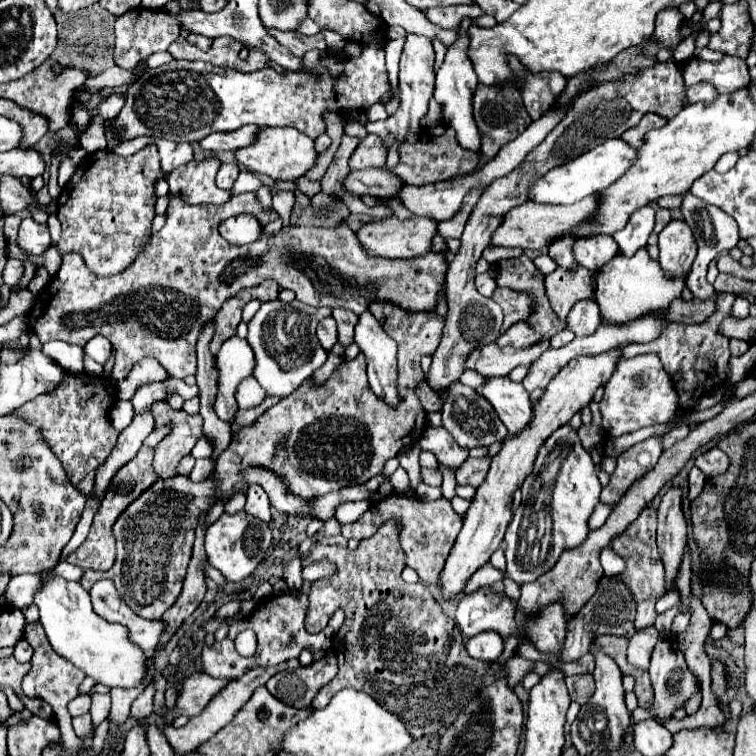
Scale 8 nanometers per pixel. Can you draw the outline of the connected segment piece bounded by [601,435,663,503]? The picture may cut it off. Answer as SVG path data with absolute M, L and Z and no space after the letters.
M653 435L653 437L633 445L625 453L621 453L609 485L603 487L603 491L601 491L601 501L603 503L617 503L625 495L625 491L643 473L651 471L663 453L661 443L663 443L663 435Z

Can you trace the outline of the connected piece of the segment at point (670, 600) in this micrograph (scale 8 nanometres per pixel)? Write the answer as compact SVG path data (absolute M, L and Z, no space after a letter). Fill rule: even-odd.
M673 587L673 589L669 589L669 593L665 593L665 595L657 601L657 611L663 613L663 611L679 605L679 601L681 601L681 595L679 595L679 591Z

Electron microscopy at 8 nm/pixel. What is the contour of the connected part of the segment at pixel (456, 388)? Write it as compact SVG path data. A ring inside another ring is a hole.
M461 381L451 383L451 387L445 391L445 403L443 403L443 427L453 435L453 439L461 447L477 447L477 445L491 445L507 435L505 425L499 421L493 405L481 397L473 387L463 385Z

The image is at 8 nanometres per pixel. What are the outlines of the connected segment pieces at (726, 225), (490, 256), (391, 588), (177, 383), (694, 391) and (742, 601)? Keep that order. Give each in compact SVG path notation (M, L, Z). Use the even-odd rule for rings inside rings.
M685 193L685 199L683 199L683 205L681 205L681 211L683 211L683 219L685 223L691 227L695 239L697 239L697 245L699 245L699 251L697 251L697 257L691 265L691 273L687 277L687 287L691 289L691 293L697 297L697 299L709 299L715 289L713 285L709 285L705 281L705 273L707 273L707 265L719 255L719 251L729 251L737 245L739 241L739 233L737 233L737 225L735 225L735 219L729 217L725 211L721 211L719 207L713 207L705 201L701 201L699 197L691 195L691 193Z
M487 246L482 252L482 257L490 264L495 264L497 263L497 261L503 259L517 258L517 257L505 257L505 255L507 255L507 249L521 249L521 248Z
M387 521L371 539L363 539L355 551L341 545L313 545L309 555L303 559L303 567L327 559L335 563L337 571L335 575L327 579L319 579L311 585L309 593L309 613L305 619L305 629L309 633L317 633L317 629L325 629L331 613L337 609L345 611L345 623L339 629L339 635L333 637L333 653L339 661L339 673L331 683L327 683L319 695L313 699L315 709L323 709L331 697L341 689L357 689L367 695L371 695L379 705L383 705L387 711L395 713L413 733L415 739L423 735L437 735L443 733L453 721L459 717L459 713L467 707L471 699L475 699L481 689L485 687L485 675L491 669L493 663L485 663L479 659L473 659L467 655L463 637L459 627L451 617L443 613L431 591L421 585L407 585L401 579L401 571L405 567L405 551L399 545L397 537L397 525L395 521Z
M169 377L169 379L165 379L165 381L157 381L157 383L145 383L145 385L141 385L141 387L135 391L135 395L133 395L133 399L131 399L135 415L145 413L145 411L153 405L153 401L165 399L165 397L167 397L169 393L173 393L173 391L177 391L177 393L183 395L185 399L191 399L191 397L195 397L195 395L199 393L199 387L197 387L197 385L195 385L195 387L189 387L189 385L185 385L185 381L173 379L173 377Z
M719 293L715 301L715 313L699 325L685 325L685 323L667 323L661 331L661 335L649 343L631 343L623 349L623 357L635 357L643 353L655 353L659 355L665 371L669 375L685 375L689 377L689 385L675 385L679 393L679 407L681 411L689 411L697 405L699 397L707 393L713 385L723 383L727 357L729 353L729 339L719 331L725 317L731 317L733 301L737 299L735 293Z
M705 587L701 601L711 619L723 621L729 629L735 629L751 607L751 595L747 589L741 593L729 593L723 587Z

